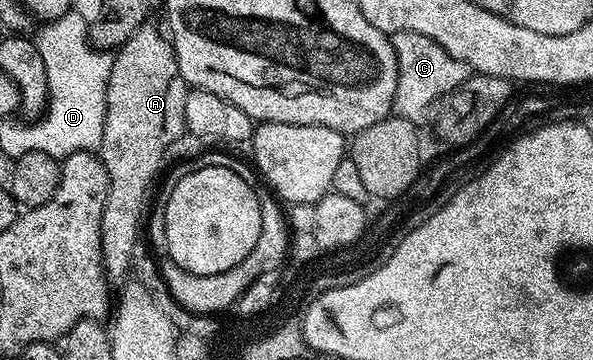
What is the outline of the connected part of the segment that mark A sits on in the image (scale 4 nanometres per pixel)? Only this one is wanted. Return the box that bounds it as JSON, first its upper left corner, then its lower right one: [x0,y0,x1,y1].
[99,22,187,286]

